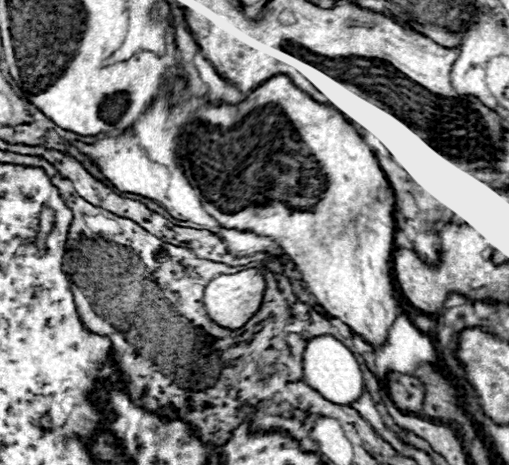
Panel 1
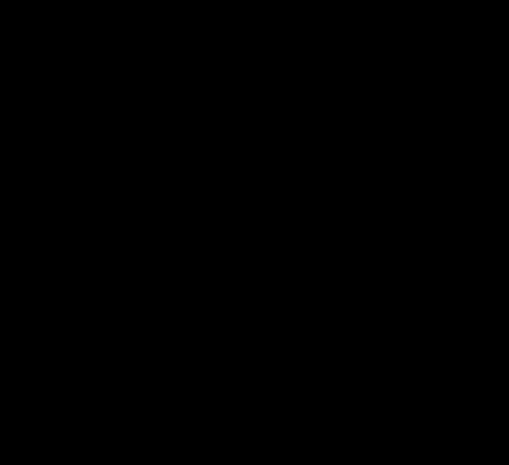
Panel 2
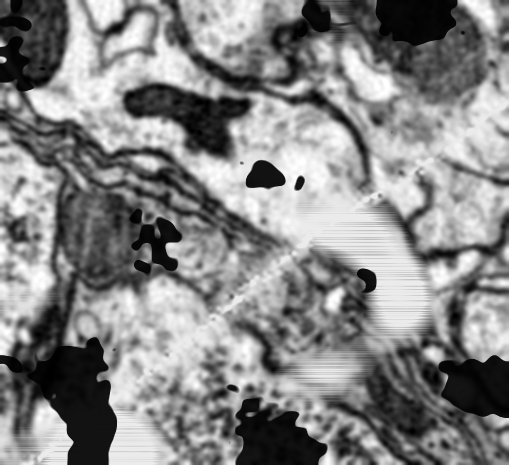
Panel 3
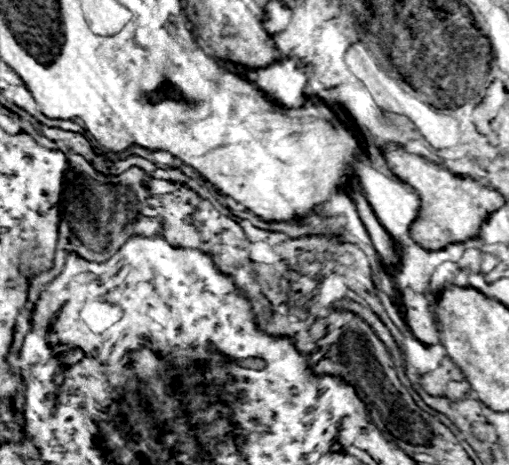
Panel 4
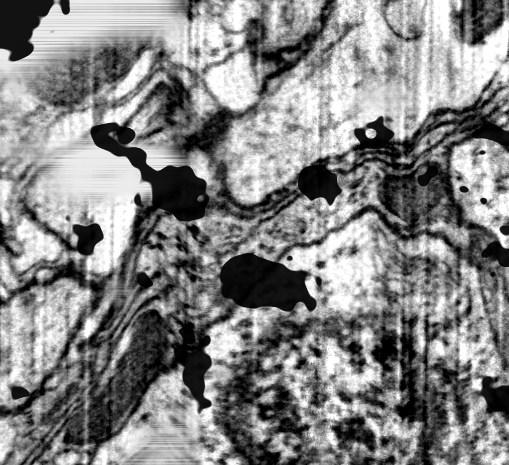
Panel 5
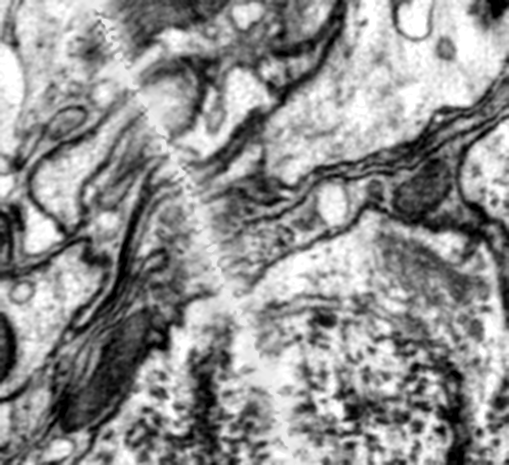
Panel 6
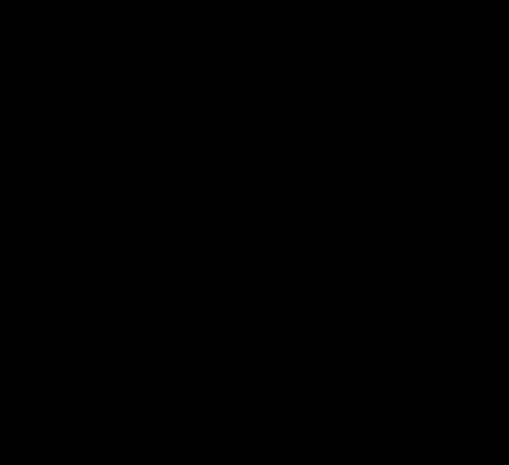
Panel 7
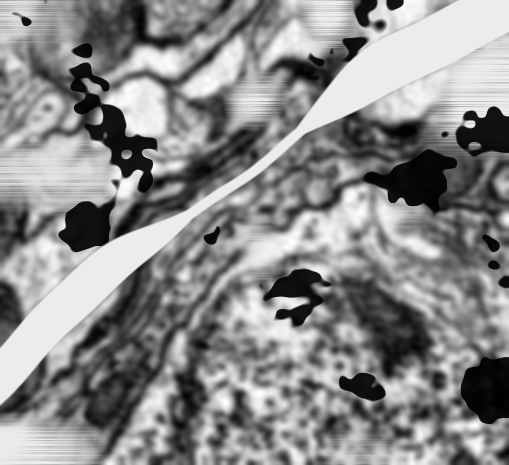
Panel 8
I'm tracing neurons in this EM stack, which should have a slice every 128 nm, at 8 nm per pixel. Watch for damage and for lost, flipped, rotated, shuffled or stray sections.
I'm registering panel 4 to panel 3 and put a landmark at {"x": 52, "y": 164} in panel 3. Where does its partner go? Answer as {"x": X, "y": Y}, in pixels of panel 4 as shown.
{"x": 60, "y": 157}

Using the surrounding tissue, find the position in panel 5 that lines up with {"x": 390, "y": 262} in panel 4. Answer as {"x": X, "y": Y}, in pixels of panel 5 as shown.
{"x": 118, "y": 262}

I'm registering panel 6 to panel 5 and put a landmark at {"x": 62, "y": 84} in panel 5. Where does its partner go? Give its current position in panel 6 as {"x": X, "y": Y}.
{"x": 58, "y": 74}

